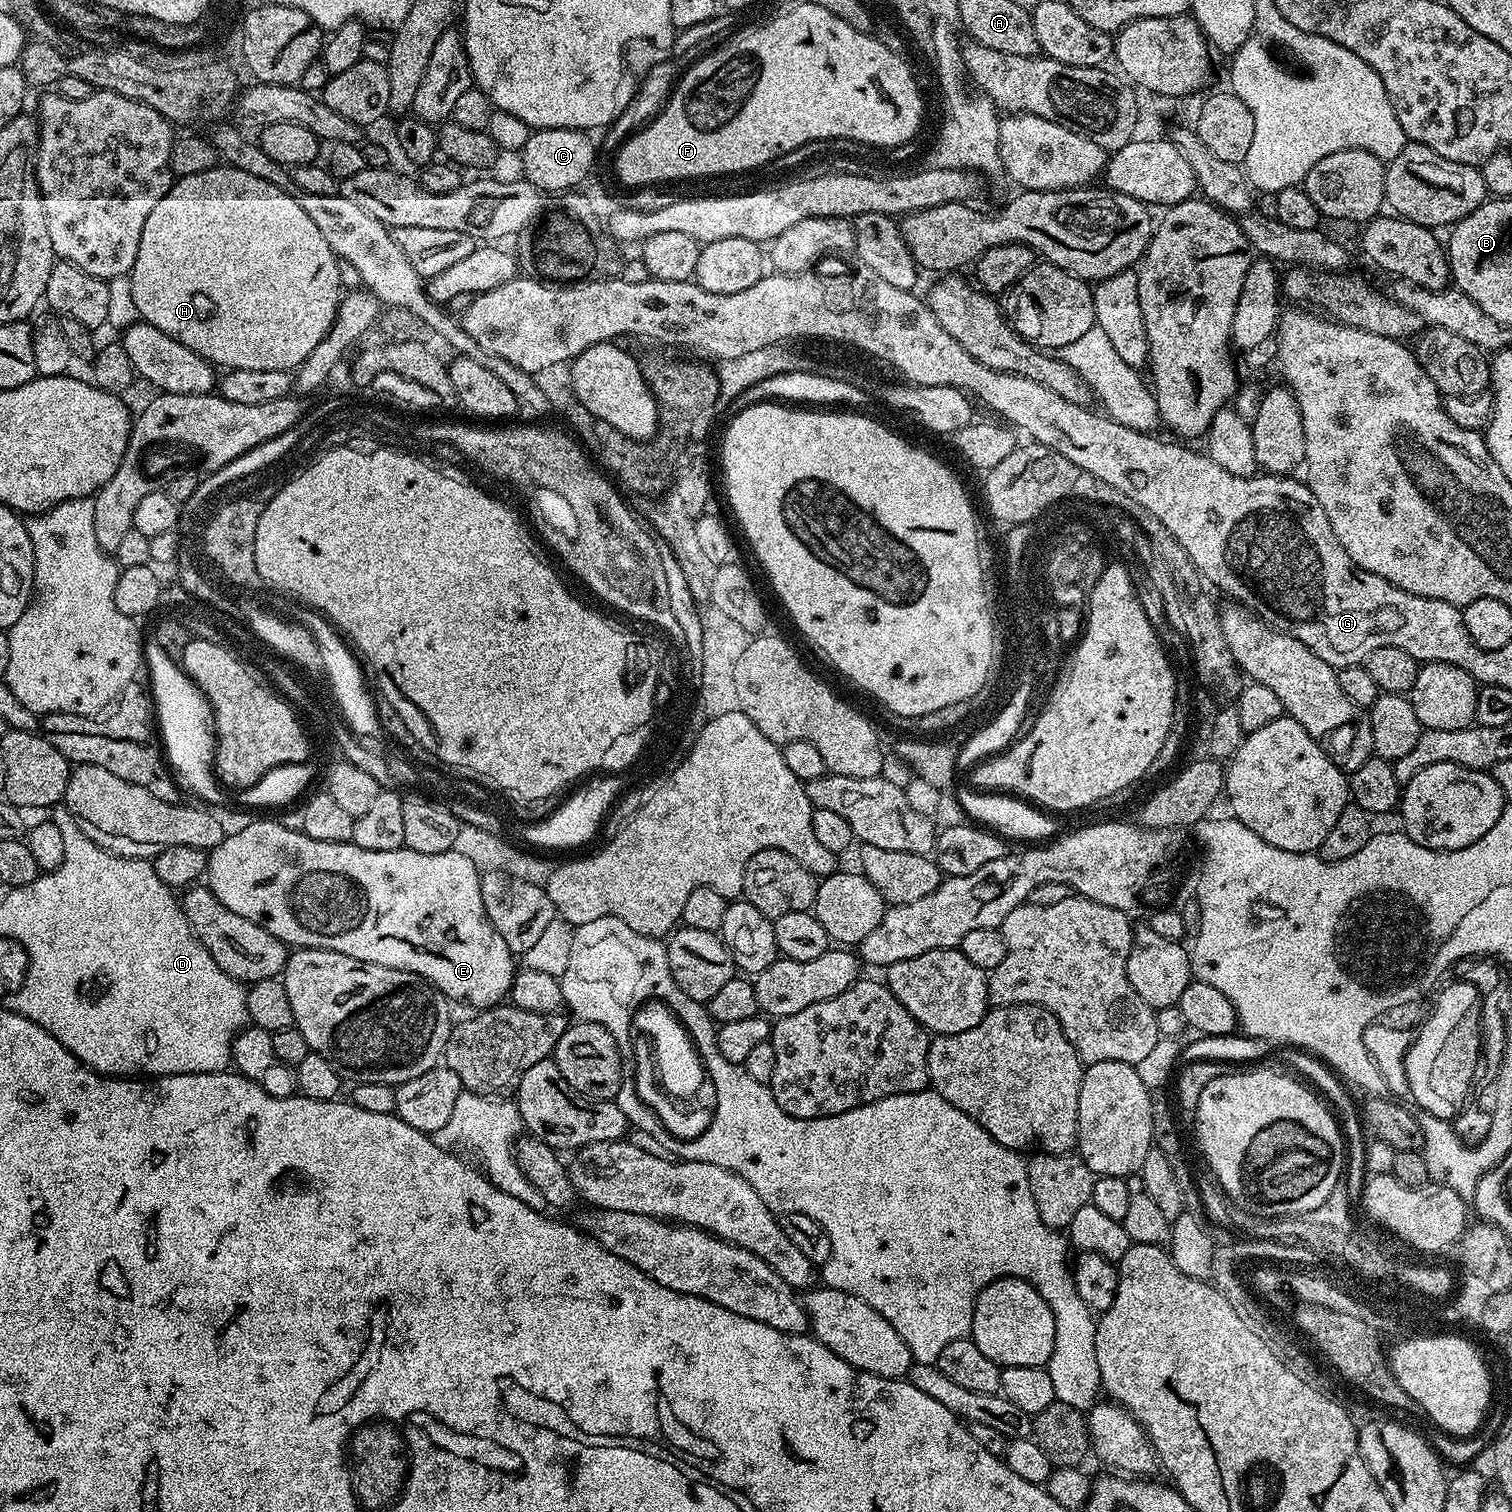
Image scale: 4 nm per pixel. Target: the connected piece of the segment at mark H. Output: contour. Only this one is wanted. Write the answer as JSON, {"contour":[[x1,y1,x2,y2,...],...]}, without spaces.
{"contour":[[217,166,202,174,190,174,179,177,171,190,150,210,150,218,146,218,146,226,142,226,142,238,138,242,138,258,134,258,134,266,130,273,134,303,137,306,139,319,150,326,158,326,162,334,170,334,182,346,190,346,194,354,213,366,224,370,295,370,322,342,322,338,330,330,340,308,342,289,338,278,338,260,322,238,318,226,306,210,302,210,299,199,293,193,283,192,278,186,266,182,262,178,254,178,254,174,246,174,246,170,238,170,231,166]]}

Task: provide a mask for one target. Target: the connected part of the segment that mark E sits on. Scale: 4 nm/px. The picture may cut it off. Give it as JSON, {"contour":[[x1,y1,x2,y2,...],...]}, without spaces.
{"contour":[[256,820,237,832,229,831,217,848,208,852,208,871,206,873,206,886,222,902,222,906,234,910,234,914,242,914,242,918,250,918,250,922,258,922,274,938,282,943,297,948,321,948,334,950,338,954,350,954,350,958,358,958,358,962,370,962,378,966,390,966,394,970,412,972,428,981,432,987,448,997,449,1001,461,1000,464,1004,473,1004,473,1009,483,1010,493,1007,505,999,512,990,512,977,514,967,512,960,514,953,502,942,502,934,494,930,494,926,486,918,486,910,482,906,480,893,480,878,482,872,476,868,474,862,454,851,442,854,418,854,414,850,402,847,398,850,362,850,362,846,354,843,318,842,310,838,305,832,295,827,287,828,276,820]]}

